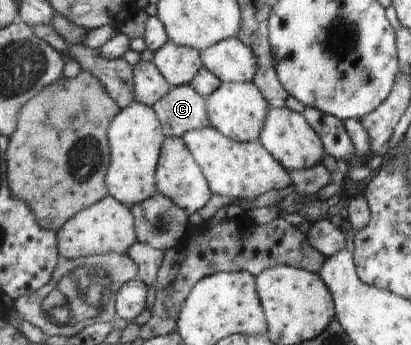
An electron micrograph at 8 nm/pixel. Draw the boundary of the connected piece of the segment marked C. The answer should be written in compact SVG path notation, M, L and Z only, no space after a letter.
M174 86L151 107L162 123L165 137L182 138L186 132L209 125L205 99L188 86Z

